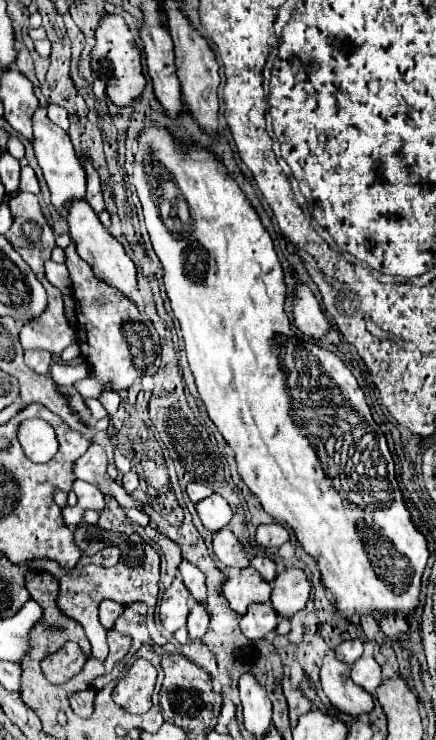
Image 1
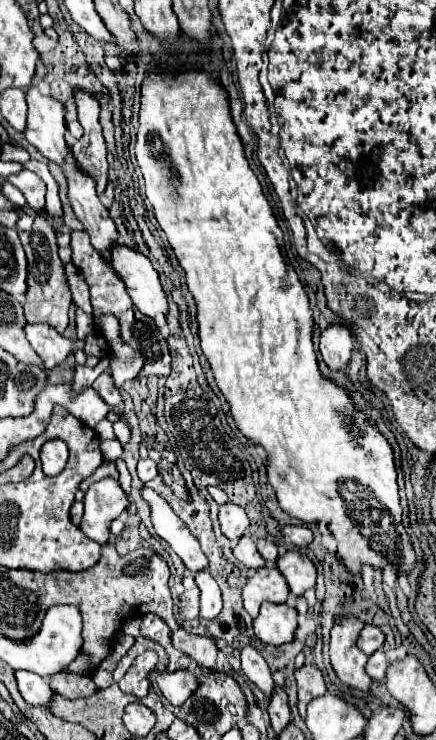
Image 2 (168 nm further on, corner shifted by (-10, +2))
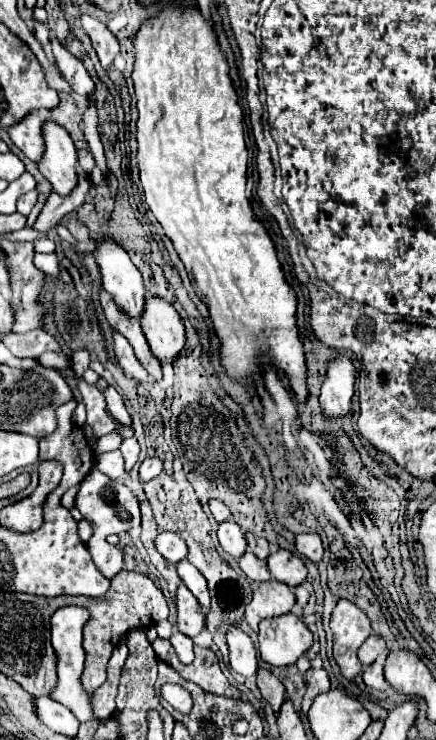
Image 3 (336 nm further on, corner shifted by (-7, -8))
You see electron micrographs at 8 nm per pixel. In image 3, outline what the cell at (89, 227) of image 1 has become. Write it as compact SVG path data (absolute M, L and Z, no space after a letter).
M147 293L141 327L151 347L151 353L161 365L175 365L185 349L185 327L171 303Z

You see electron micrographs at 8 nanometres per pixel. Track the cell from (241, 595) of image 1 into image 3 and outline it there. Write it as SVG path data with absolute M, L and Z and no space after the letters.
M265 581L253 593L253 599L245 609L245 621L251 625L253 631L257 631L259 621L267 617L285 615L291 611L293 605L295 605L295 595L285 583Z

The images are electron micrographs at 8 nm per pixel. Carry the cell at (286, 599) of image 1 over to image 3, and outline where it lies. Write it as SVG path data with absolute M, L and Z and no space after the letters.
M279 549L279 551L271 553L267 557L267 567L277 581L281 581L289 587L295 587L295 585L303 583L305 577L307 577L305 563L295 553L285 551L285 549Z

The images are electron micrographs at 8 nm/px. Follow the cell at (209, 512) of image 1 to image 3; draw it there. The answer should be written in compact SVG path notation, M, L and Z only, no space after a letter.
M233 521L221 523L219 529L217 529L217 537L219 537L221 547L223 547L229 555L233 555L235 559L239 559L239 557L245 553L245 549L247 549L245 533L243 533L243 529L241 529L237 523L233 523Z

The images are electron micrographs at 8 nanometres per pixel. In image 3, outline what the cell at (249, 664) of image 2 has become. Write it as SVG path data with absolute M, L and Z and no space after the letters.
M233 625L227 631L227 645L229 645L229 659L231 669L245 677L257 675L257 649L251 641L251 637L241 631L241 627Z

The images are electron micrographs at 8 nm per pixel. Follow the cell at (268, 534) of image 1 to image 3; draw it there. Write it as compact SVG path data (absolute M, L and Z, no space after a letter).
M297 535L295 539L295 549L299 555L305 555L307 559L311 559L313 563L319 563L323 557L323 543L319 535Z

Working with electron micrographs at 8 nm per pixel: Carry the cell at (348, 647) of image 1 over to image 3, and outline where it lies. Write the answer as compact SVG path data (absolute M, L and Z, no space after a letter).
M369 635L365 643L359 649L359 661L363 665L371 665L375 659L379 659L385 653L385 639L379 635Z

